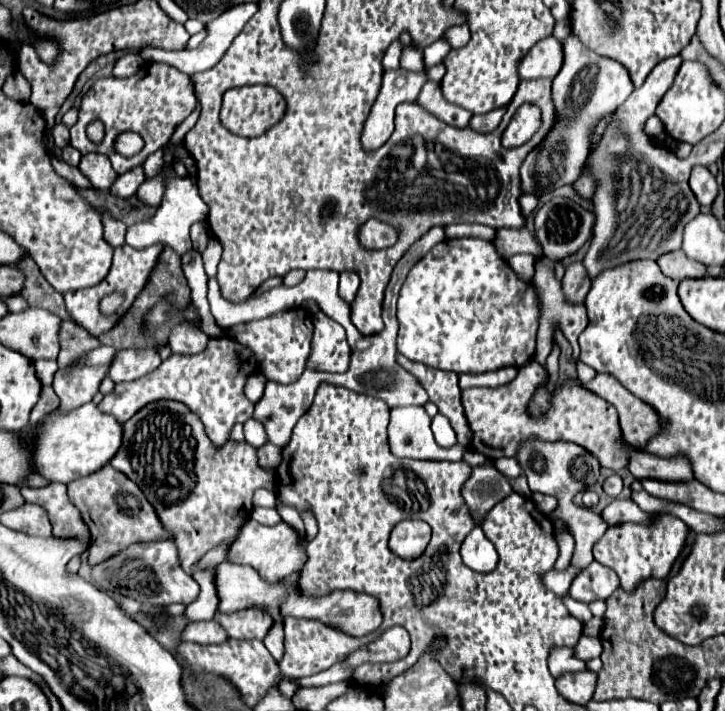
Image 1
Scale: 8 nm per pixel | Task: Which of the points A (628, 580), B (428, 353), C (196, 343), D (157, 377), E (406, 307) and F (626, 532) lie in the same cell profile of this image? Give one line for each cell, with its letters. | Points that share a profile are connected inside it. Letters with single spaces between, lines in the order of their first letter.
A F
B E
C
D

